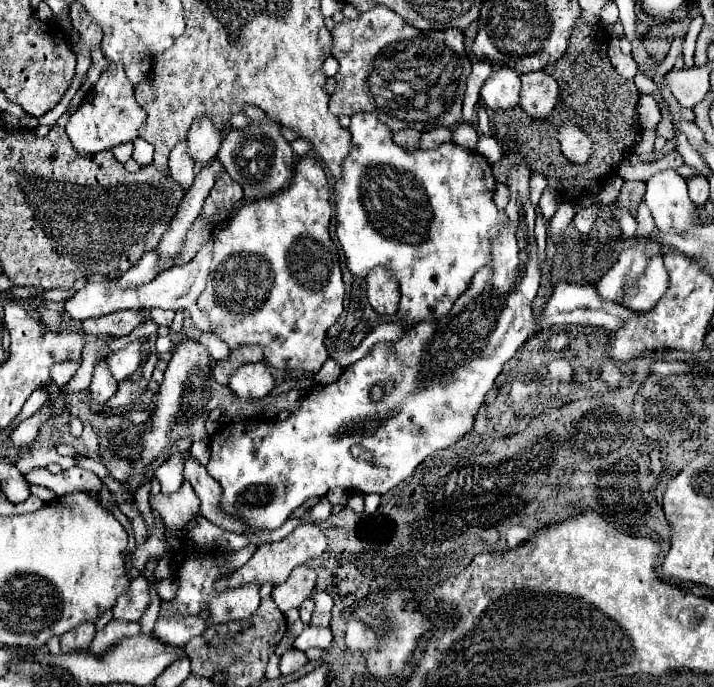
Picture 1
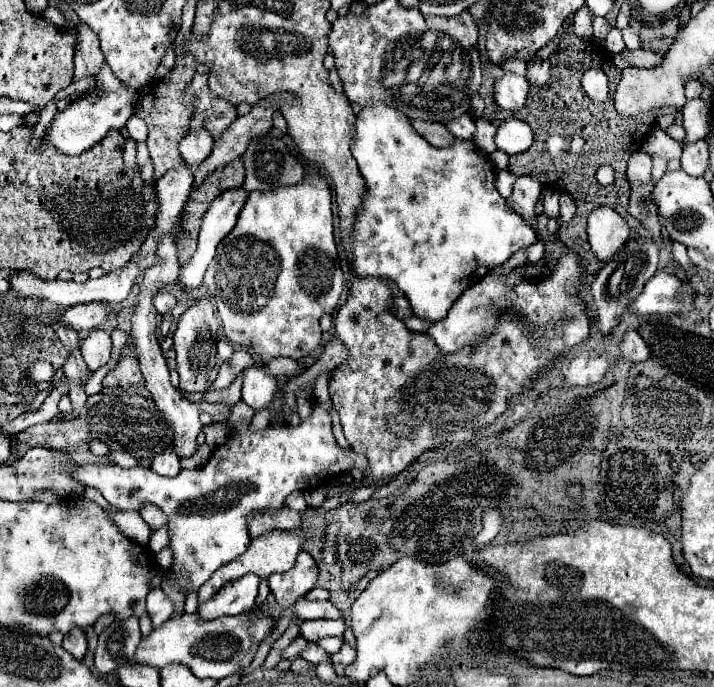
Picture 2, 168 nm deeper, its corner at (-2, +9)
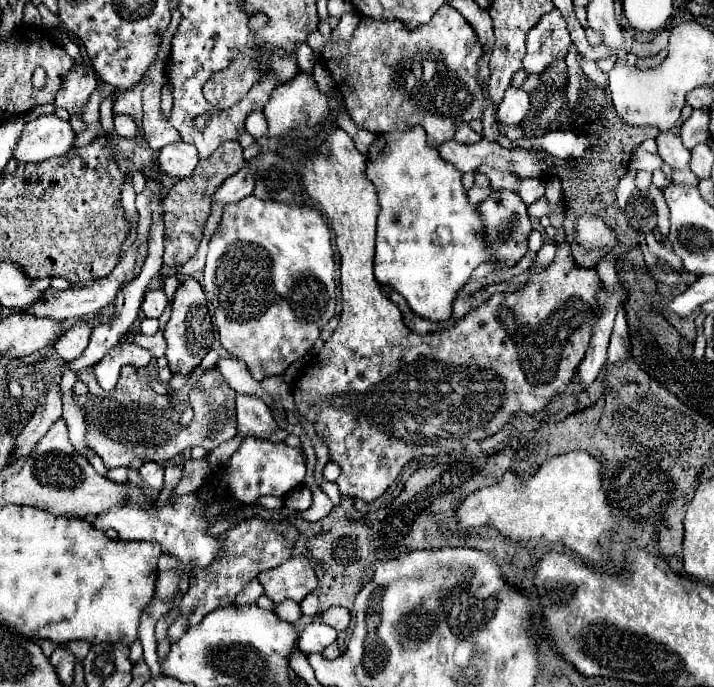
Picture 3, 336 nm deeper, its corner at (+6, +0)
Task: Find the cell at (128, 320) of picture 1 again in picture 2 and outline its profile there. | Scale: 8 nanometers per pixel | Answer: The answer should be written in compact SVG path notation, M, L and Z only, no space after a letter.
M82 303L82 305L70 307L58 317L54 315L52 319L60 319L64 325L70 325L76 331L80 329L92 331L92 329L98 329L108 315L110 315L110 309L104 307L102 303Z

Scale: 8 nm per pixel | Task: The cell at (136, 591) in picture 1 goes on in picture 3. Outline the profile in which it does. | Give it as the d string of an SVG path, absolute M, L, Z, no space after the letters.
M74 640L74 642L68 642L68 644L62 644L64 648L70 648L70 652L76 656L76 660L82 660L88 650L90 650L90 644L86 640Z

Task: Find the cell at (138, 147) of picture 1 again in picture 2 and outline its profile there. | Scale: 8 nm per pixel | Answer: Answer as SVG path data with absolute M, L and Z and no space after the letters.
M132 115L132 117L128 119L126 131L128 131L128 135L130 135L134 141L146 141L146 137L148 137L148 125L146 125L138 115Z

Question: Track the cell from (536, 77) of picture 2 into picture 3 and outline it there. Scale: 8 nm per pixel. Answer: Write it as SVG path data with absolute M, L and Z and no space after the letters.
M558 8L544 14L536 26L526 34L526 56L524 70L528 74L540 74L548 68L556 58L564 58L570 48L570 32L566 28L566 20Z

